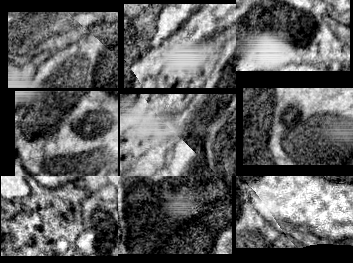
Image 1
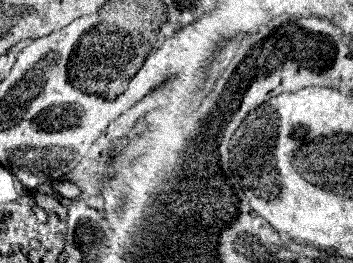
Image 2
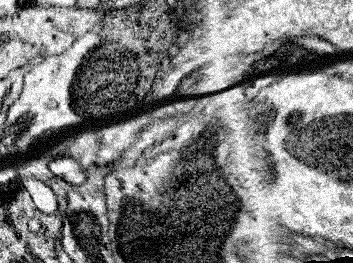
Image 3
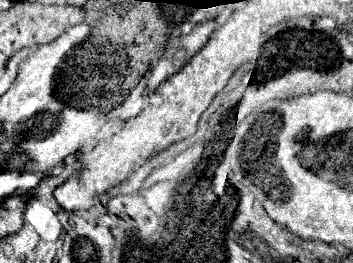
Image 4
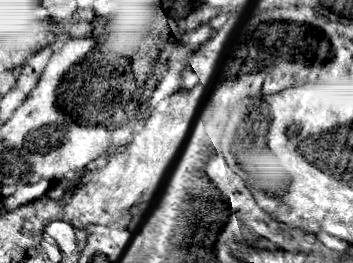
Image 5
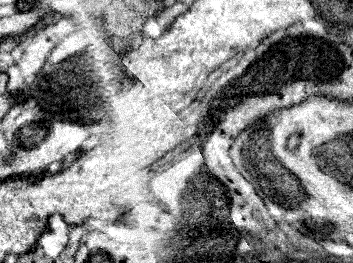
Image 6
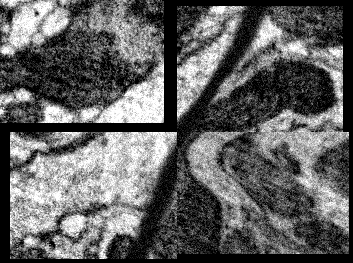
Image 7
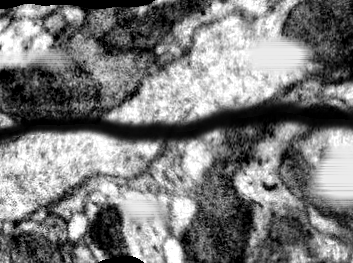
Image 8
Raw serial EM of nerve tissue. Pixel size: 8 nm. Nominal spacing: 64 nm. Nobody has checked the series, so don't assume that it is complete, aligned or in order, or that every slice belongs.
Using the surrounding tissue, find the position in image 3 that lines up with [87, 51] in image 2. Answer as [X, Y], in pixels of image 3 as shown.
[96, 73]

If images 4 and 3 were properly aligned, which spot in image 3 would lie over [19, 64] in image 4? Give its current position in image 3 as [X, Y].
[26, 74]

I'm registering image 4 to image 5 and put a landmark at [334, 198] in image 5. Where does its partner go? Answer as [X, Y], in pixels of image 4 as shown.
[344, 208]

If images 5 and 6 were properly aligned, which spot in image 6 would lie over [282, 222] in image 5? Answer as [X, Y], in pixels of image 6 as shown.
[286, 229]

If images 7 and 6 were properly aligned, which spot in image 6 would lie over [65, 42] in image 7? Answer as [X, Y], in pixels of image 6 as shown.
[73, 65]

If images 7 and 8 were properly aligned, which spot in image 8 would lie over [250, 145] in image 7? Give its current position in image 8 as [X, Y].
[291, 140]

